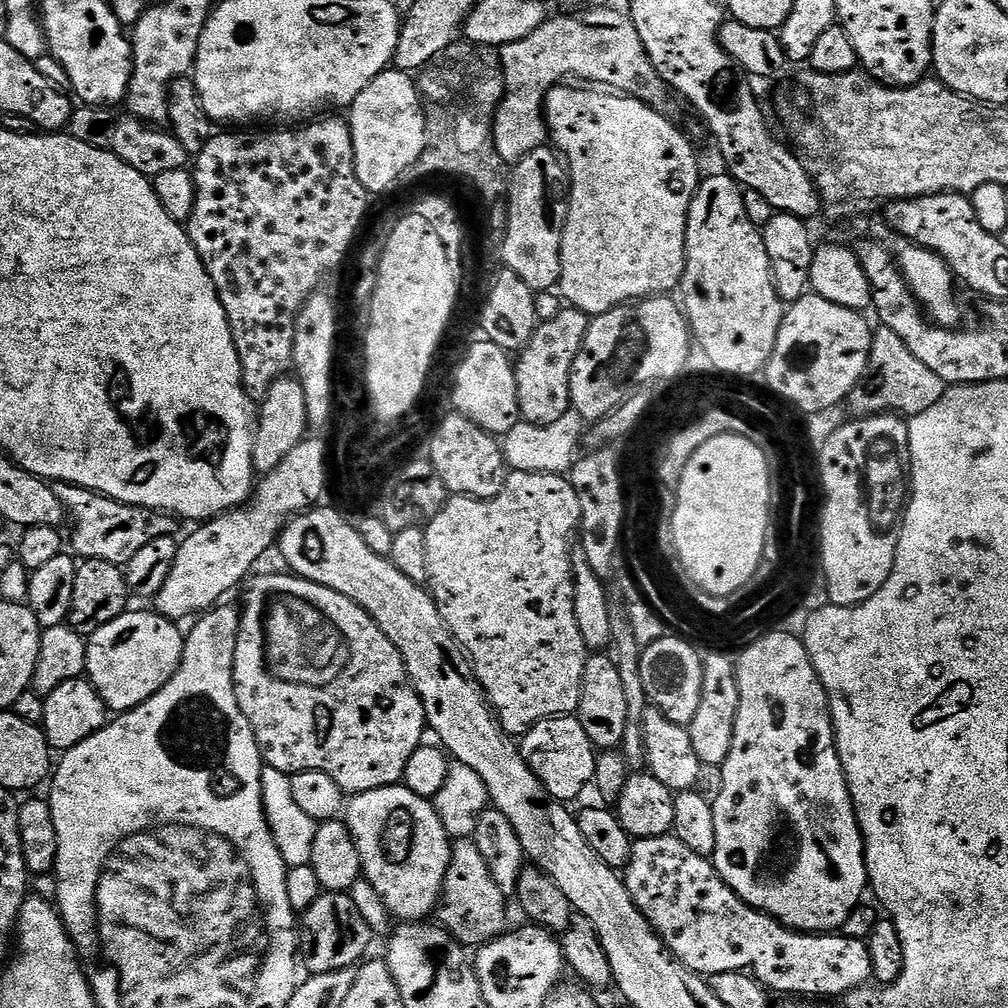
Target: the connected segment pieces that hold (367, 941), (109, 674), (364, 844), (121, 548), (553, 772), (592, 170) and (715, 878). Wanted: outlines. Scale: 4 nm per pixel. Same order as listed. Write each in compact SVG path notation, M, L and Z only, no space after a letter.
M343 892L321 894L314 902L314 906L310 906L302 913L298 928L302 968L303 971L305 968L305 973L314 976L359 965L369 955L368 947L374 943L372 931L366 926L362 914L358 914L351 895Z
M155 610L123 612L87 637L87 679L113 713L123 714L144 704L178 670L184 653L185 633L179 623L168 620Z
M403 783L391 784L388 788L379 788L378 790L370 790L369 792L355 793L347 801L346 804L346 823L348 829L352 831L352 840L356 843L356 849L360 855L360 867L362 869L363 879L370 882L370 886L374 886L374 890L378 890L378 894L382 897L382 902L386 902L386 906L391 910L393 917L400 922L424 922L429 919L428 916L437 911L440 903L440 894L444 891L444 879L446 878L446 870L450 866L450 858L452 857L453 841L448 835L448 831L442 826L442 822L436 813L436 805L431 799L424 799L416 793L412 793L410 789L405 787Z
M61 480L52 484L54 494L58 494L58 502L62 502L67 519L72 520L72 540L70 536L70 548L77 557L85 560L101 560L102 562L110 562L111 564L119 564L127 566L130 558L138 550L142 550L142 546L154 542L154 538L162 538L163 536L173 535L177 530L177 521L169 516L166 512L156 512L153 508L139 508L133 504L123 504L109 496L103 496L97 492L91 492L85 488L79 488L73 484L67 484Z
M575 715L551 716L549 720L540 720L525 731L519 746L524 761L555 800L569 802L584 787L592 784L598 752Z
M557 86L552 88L551 91L548 92L548 97L544 103L544 122L548 126L548 134L550 140L554 145L555 151L559 153L559 155L566 161L568 178L570 181L570 187L568 189L568 217L566 218L566 222L564 223L564 233L562 234L562 250L560 251L560 253L562 254L562 270L560 271L560 282L558 285L559 295L563 297L563 299L567 301L567 303L571 305L571 307L582 310L583 312L587 312L589 317L593 317L606 314L611 310L611 308L619 308L622 304L635 302L650 296L668 294L673 290L679 289L684 279L684 247L686 246L686 230L688 229L688 207L691 206L692 199L694 198L694 194L696 193L696 188L699 186L702 179L702 171L700 172L699 166L696 165L696 152L694 149L692 149L691 142L688 141L687 138L684 137L683 134L680 133L679 130L676 129L675 126L667 120L669 117L665 115L665 113L656 112L653 108L650 107L650 105L644 104L642 101L636 100L632 96L617 94L612 90L593 90L588 86L576 86L580 88L564 87L568 86Z
M674 834L655 836L645 840L637 839L632 845L632 853L628 859L628 864L622 870L622 879L630 898L640 907L640 913L648 919L653 931L660 936L664 945L676 955L676 959L680 963L685 964L689 970L698 973L699 976L711 978L723 972L748 972L751 970L756 977L756 981L763 984L772 994L785 992L788 996L837 996L837 998L843 998L848 993L865 987L872 980L870 950L865 941L855 940L843 934L794 932L792 929L782 926L774 917L768 916L765 912L760 912L757 908L750 908L746 902L742 902L742 898L738 898L738 894L734 894L734 890L730 890L730 886L726 886L726 882L718 874L716 867L712 865L711 859L707 856L694 854L694 850L690 850L690 846L686 846L686 842L682 842Z

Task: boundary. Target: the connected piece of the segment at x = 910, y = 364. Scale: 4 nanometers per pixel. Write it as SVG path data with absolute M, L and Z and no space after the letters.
M880 326L873 331L872 349L864 377L854 386L846 401L846 408L852 411L853 417L879 416L881 414L899 414L904 418L911 418L930 410L934 402L944 397L946 385L930 366L918 362L914 354L894 334L894 330Z

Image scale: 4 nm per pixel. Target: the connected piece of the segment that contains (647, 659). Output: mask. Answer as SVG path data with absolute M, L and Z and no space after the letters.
M666 634L662 638L658 638L658 642L643 648L640 654L642 686L648 695L649 705L659 710L662 714L666 714L666 718L670 718L670 722L685 726L690 722L694 722L694 714L698 710L698 702L702 702L702 656L699 651L696 653L687 643L691 644L683 635Z

